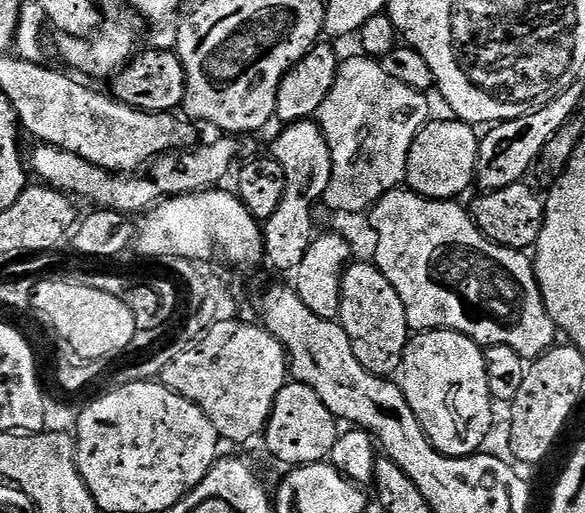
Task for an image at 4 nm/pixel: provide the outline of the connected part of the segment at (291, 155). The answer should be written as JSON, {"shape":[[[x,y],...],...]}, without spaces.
{"shape":[[[319,122],[290,123],[283,130],[270,155],[282,165],[286,177],[286,193],[282,197],[282,205],[278,205],[278,213],[266,220],[262,230],[267,262],[272,262],[280,271],[292,273],[302,265],[302,257],[306,257],[308,246],[314,238],[312,210],[316,203],[318,207],[323,200],[332,180],[332,154]]]}

